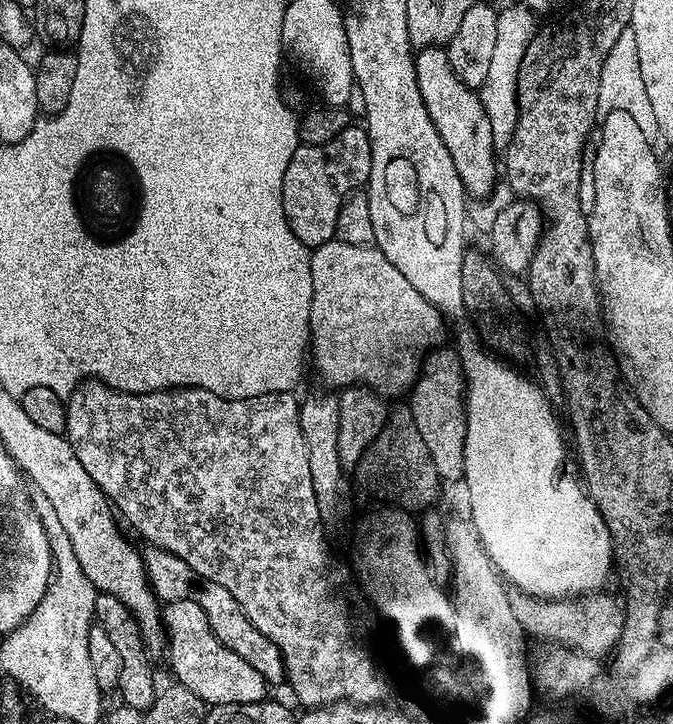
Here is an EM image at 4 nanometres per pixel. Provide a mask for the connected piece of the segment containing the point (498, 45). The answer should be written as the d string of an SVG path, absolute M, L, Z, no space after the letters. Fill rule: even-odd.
M516 2L513 8L500 8L498 12L498 39L494 45L494 55L490 62L490 70L486 73L486 82L478 89L480 101L490 118L490 126L494 130L494 138L498 142L507 141L514 134L514 126L518 126L518 102L516 101L516 83L518 82L518 66L522 66L522 54L526 54L526 46L535 38L538 31L537 13L523 3Z

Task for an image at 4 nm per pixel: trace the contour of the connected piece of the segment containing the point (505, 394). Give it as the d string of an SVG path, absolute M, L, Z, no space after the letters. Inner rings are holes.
M468 332L461 334L458 343L466 385L467 432L462 487L468 491L467 515L486 554L500 576L525 596L565 600L599 593L614 572L610 530L583 487L564 488L564 436L552 413L554 405L535 379L527 380L516 369L519 367L485 350L481 341Z

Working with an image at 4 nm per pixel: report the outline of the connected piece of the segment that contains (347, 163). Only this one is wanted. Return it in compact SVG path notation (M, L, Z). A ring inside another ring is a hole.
M349 126L346 130L342 130L342 134L338 134L338 138L330 138L330 142L322 146L301 144L294 150L294 158L290 158L290 166L286 166L286 174L282 178L282 206L290 230L294 230L296 237L304 243L305 249L317 248L335 237L335 224L346 197L353 190L368 183L372 157L370 138L367 127L359 127Z

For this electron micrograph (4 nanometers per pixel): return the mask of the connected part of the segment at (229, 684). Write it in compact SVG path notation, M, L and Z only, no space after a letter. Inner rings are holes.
M174 600L162 608L166 633L166 657L172 663L175 683L193 692L205 705L253 704L269 695L268 681L234 650L226 650L212 632L206 610L193 600Z

